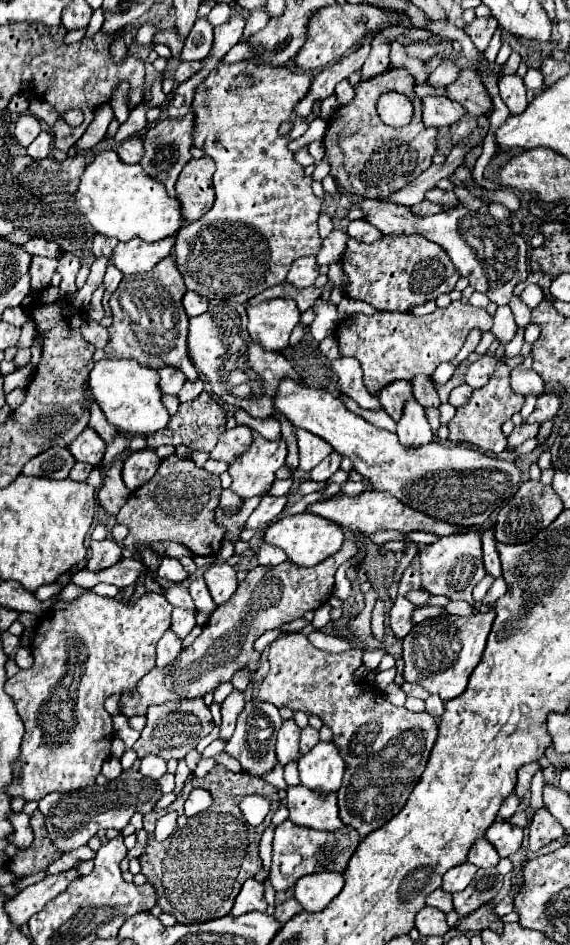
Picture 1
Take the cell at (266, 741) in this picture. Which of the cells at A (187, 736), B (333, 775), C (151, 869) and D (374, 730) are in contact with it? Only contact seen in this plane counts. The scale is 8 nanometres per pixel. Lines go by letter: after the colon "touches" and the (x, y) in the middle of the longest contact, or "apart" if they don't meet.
A: apart
B: apart
C: touches (251, 774)
D: touches (266, 702)

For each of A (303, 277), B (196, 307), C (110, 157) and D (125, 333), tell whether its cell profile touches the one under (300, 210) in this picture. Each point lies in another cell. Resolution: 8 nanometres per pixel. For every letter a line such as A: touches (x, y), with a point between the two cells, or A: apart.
A: touches (295, 260)
B: touches (198, 293)
C: touches (180, 227)
D: touches (179, 272)

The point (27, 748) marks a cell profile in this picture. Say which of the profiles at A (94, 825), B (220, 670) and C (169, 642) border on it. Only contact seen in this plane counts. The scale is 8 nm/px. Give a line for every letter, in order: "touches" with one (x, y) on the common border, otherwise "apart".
A: touches (66, 791)
B: touches (138, 683)
C: touches (156, 645)

